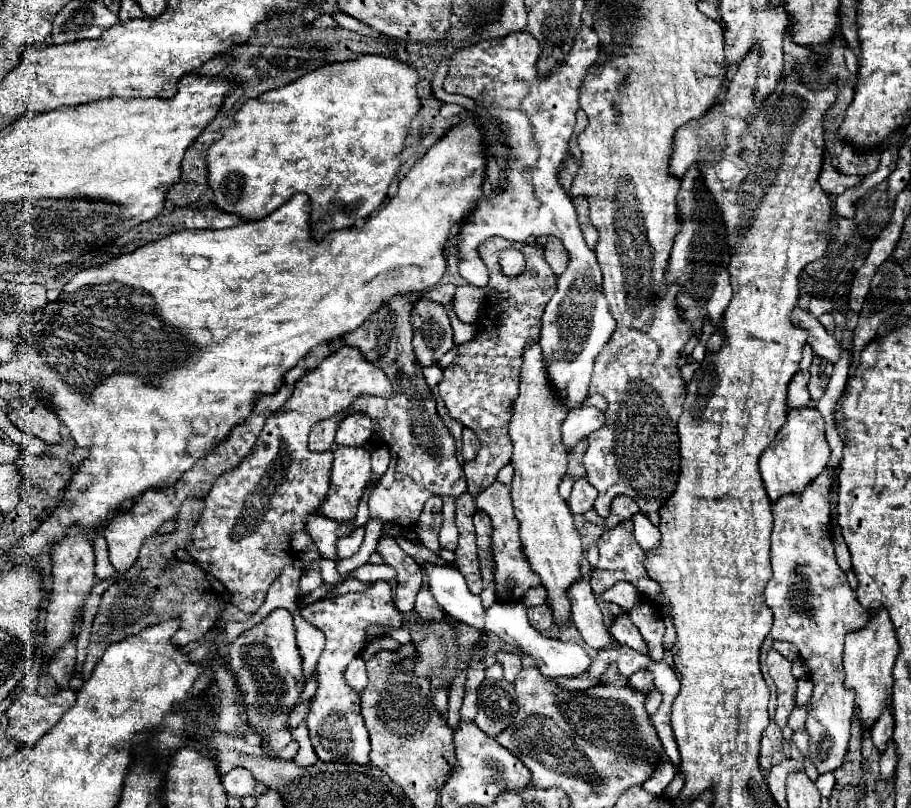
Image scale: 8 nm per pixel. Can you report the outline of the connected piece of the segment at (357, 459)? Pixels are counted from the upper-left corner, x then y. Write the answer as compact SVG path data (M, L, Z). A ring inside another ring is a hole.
M338 445L334 451L330 491L324 505L320 505L320 513L336 521L354 519L370 477L370 453L362 447Z

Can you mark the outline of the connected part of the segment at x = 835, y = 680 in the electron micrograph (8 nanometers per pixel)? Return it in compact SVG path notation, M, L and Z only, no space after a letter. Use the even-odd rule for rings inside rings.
M826 467L802 493L784 495L772 507L774 529L770 559L774 575L764 589L766 605L774 613L772 639L790 641L798 647L800 657L808 667L808 677L814 683L806 731L810 735L808 757L820 773L834 771L842 765L850 739L856 693L844 687L844 637L848 631L864 627L870 619L870 613L860 605L856 591L848 585L846 573L836 563L830 533L830 485L832 469Z

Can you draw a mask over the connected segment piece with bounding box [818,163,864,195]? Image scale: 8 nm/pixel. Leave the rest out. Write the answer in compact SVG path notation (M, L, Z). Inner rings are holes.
M824 163L822 177L818 179L818 183L822 185L822 189L824 189L826 193L830 193L830 195L840 195L840 193L844 193L846 189L858 187L858 185L862 183L862 179L864 179L864 177L860 177L860 175L848 175L848 177L844 177L838 169L832 167L832 163ZM830 169L832 169L832 173L834 173L836 177L834 177L834 175L830 177Z

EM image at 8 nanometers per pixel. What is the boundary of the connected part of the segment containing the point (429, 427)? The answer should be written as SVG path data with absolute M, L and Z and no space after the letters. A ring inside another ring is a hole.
M394 297L378 313L372 313L354 333L344 337L346 345L356 345L378 367L382 367L396 385L396 397L390 403L380 405L378 397L358 397L352 411L364 411L372 417L375 428L371 441L382 441L390 450L390 467L382 475L380 483L370 495L370 519L400 525L402 529L416 527L424 503L432 495L460 497L466 491L466 477L462 465L456 459L456 445L436 411L432 389L428 387L422 367L416 363L412 351L408 297ZM414 411L414 413L412 413ZM382 429L382 431L380 431ZM424 475L424 479L422 479Z

